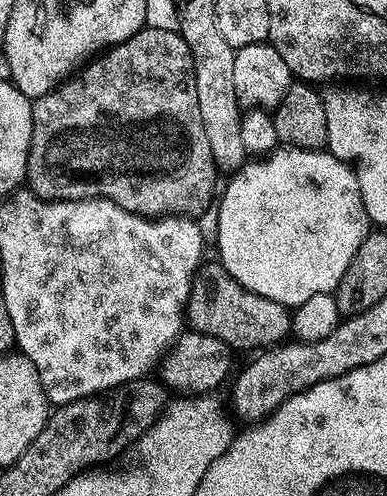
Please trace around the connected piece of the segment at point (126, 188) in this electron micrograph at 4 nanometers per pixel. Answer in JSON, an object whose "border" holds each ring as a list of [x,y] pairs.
{"border":[[[144,26],[143,30],[133,33],[133,37],[129,37],[124,43],[109,47],[98,57],[92,58],[82,70],[64,79],[48,95],[42,95],[40,99],[34,100],[31,112],[33,113],[33,137],[29,145],[26,182],[30,190],[42,199],[108,199],[121,205],[121,209],[129,213],[148,217],[164,215],[198,217],[212,206],[216,198],[217,168],[213,161],[213,153],[209,150],[209,141],[205,137],[205,125],[201,125],[201,109],[197,106],[197,77],[193,69],[193,57],[189,53],[189,45],[185,45],[178,31]]]}

